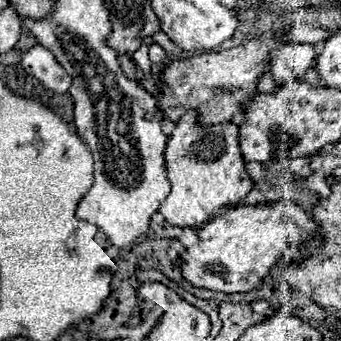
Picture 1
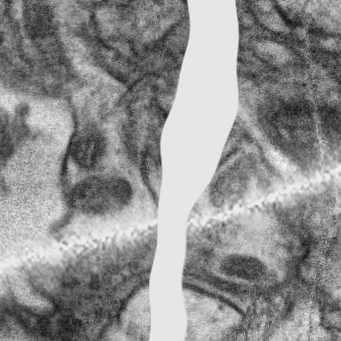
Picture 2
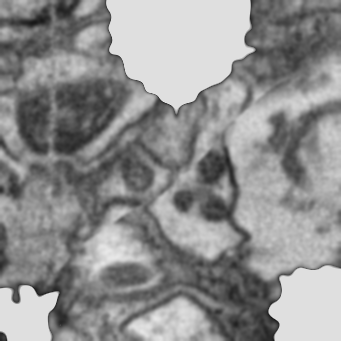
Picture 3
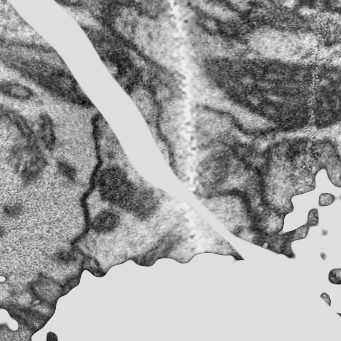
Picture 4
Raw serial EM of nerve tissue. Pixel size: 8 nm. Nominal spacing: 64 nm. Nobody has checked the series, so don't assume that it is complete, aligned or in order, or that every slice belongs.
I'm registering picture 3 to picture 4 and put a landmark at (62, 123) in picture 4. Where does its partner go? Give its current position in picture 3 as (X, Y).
(267, 116)

